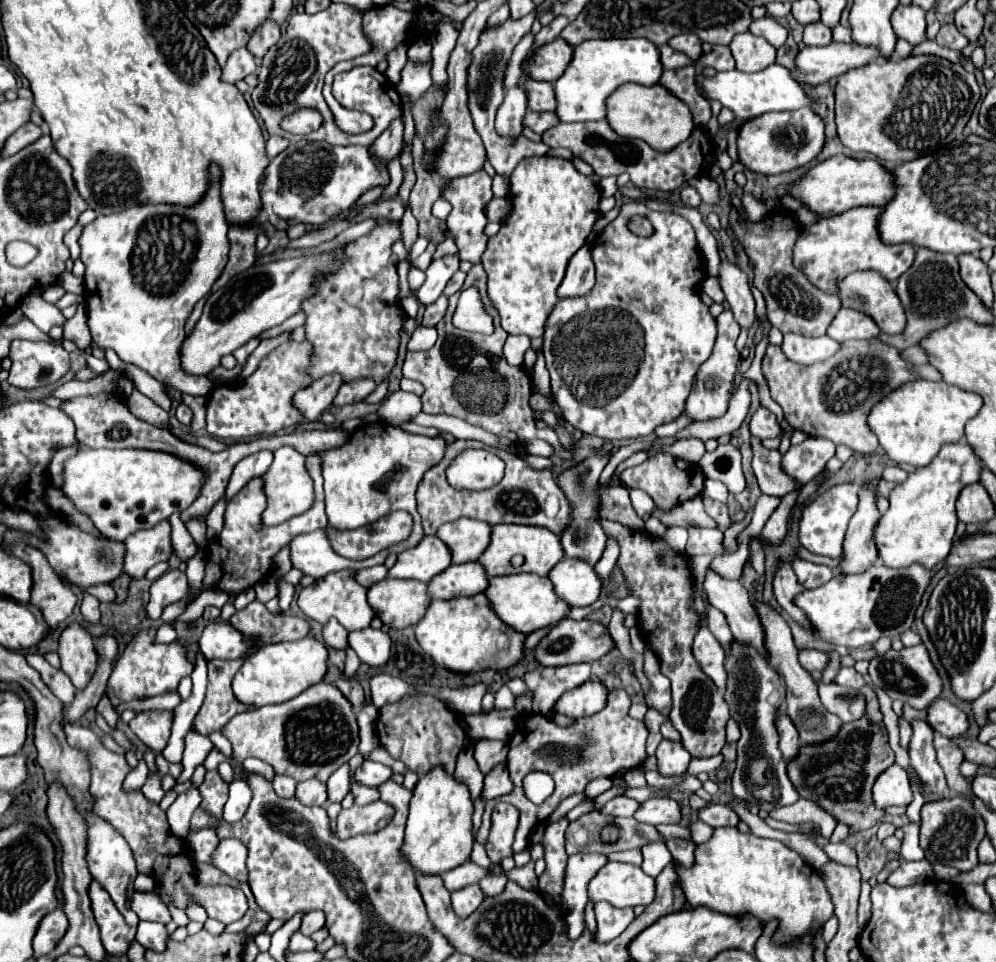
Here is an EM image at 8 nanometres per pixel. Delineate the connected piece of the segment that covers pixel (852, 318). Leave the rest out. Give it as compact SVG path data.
M841 309L827 329L827 335L839 343L845 343L849 339L873 339L879 337L879 333L881 329L877 323L867 313L855 309Z

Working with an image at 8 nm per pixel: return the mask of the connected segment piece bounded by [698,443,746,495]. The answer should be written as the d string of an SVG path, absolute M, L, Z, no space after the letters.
M730 443L719 445L713 452L707 452L698 465L705 477L719 479L734 495L746 488L745 475L741 469L741 453Z

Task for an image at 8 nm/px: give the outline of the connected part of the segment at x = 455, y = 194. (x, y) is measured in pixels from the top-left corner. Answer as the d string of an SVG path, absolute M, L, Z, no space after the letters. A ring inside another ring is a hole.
M485 171L473 173L471 177L461 177L461 179L451 179L449 185L445 187L445 199L453 205L453 211L449 213L445 225L455 237L455 243L459 247L459 255L463 261L469 261L473 265L481 263L481 255L487 245L487 237L483 237L483 229L487 225L487 219L483 215L483 207L491 201L491 177Z

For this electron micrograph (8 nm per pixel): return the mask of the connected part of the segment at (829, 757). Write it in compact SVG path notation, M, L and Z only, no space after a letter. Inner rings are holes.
M863 687L861 691L867 697L867 717L863 717L863 721L843 725L843 733L839 733L827 745L817 745L815 749L801 747L799 757L787 765L787 773L795 789L799 789L799 795L819 801L823 809L835 813L837 821L849 825L851 833L869 829L883 821L885 811L875 807L871 787L879 773L883 773L895 761L889 741L883 741L883 737L887 737L887 729L883 725L883 713L879 709L875 689Z

